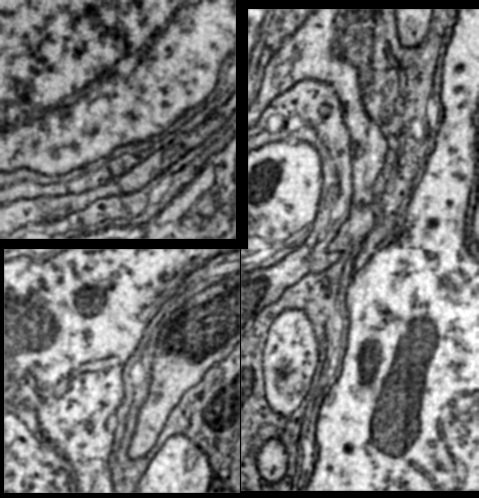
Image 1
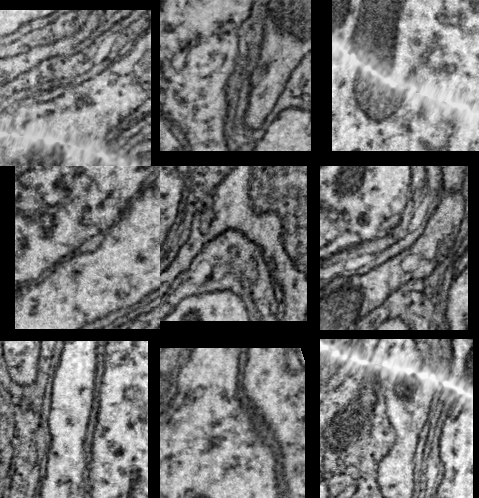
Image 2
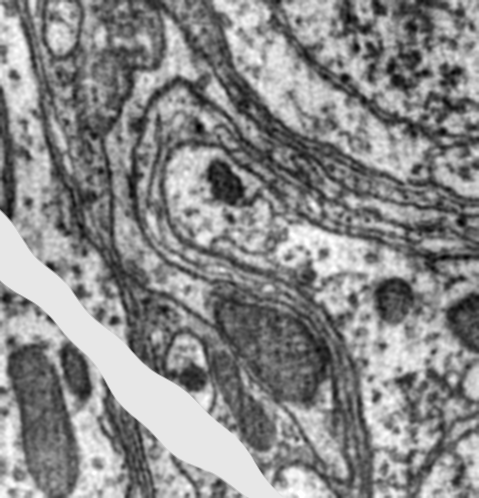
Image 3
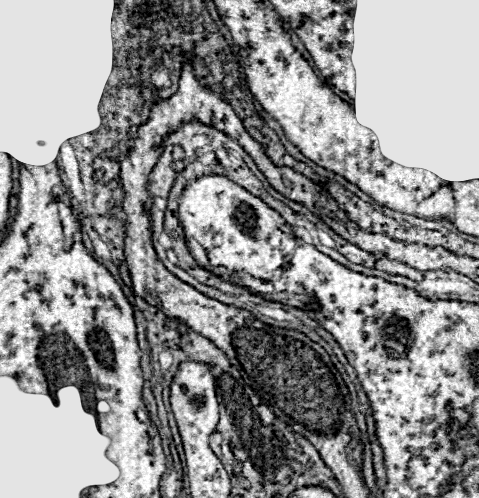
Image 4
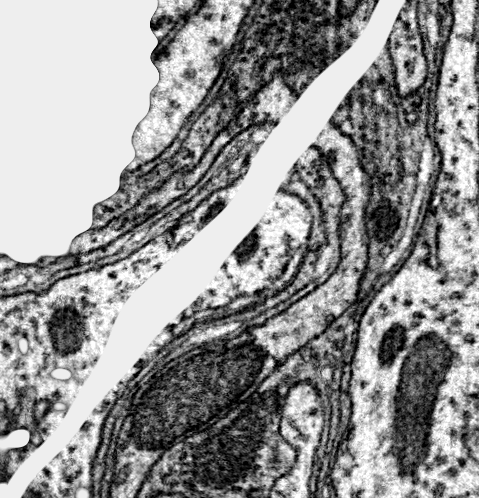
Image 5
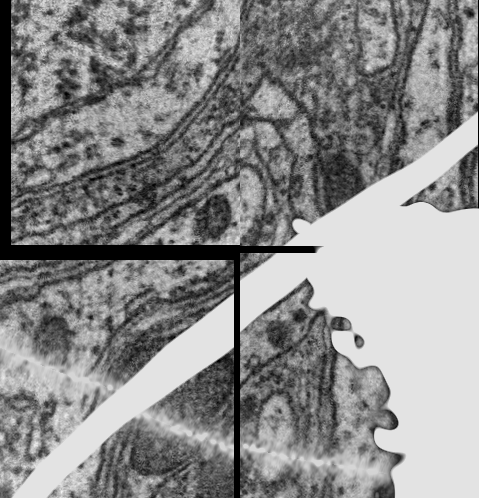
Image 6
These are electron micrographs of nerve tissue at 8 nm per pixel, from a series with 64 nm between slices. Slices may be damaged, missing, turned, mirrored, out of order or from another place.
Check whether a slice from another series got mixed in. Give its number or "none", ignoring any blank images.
none

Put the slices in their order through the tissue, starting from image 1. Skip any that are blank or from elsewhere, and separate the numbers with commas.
1, 2, 3, 4, 5, 6

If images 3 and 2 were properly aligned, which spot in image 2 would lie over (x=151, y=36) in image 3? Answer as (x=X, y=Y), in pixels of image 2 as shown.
(x=254, y=192)

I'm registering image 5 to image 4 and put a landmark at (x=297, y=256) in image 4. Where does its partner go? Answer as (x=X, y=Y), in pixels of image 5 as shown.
(x=167, y=246)

